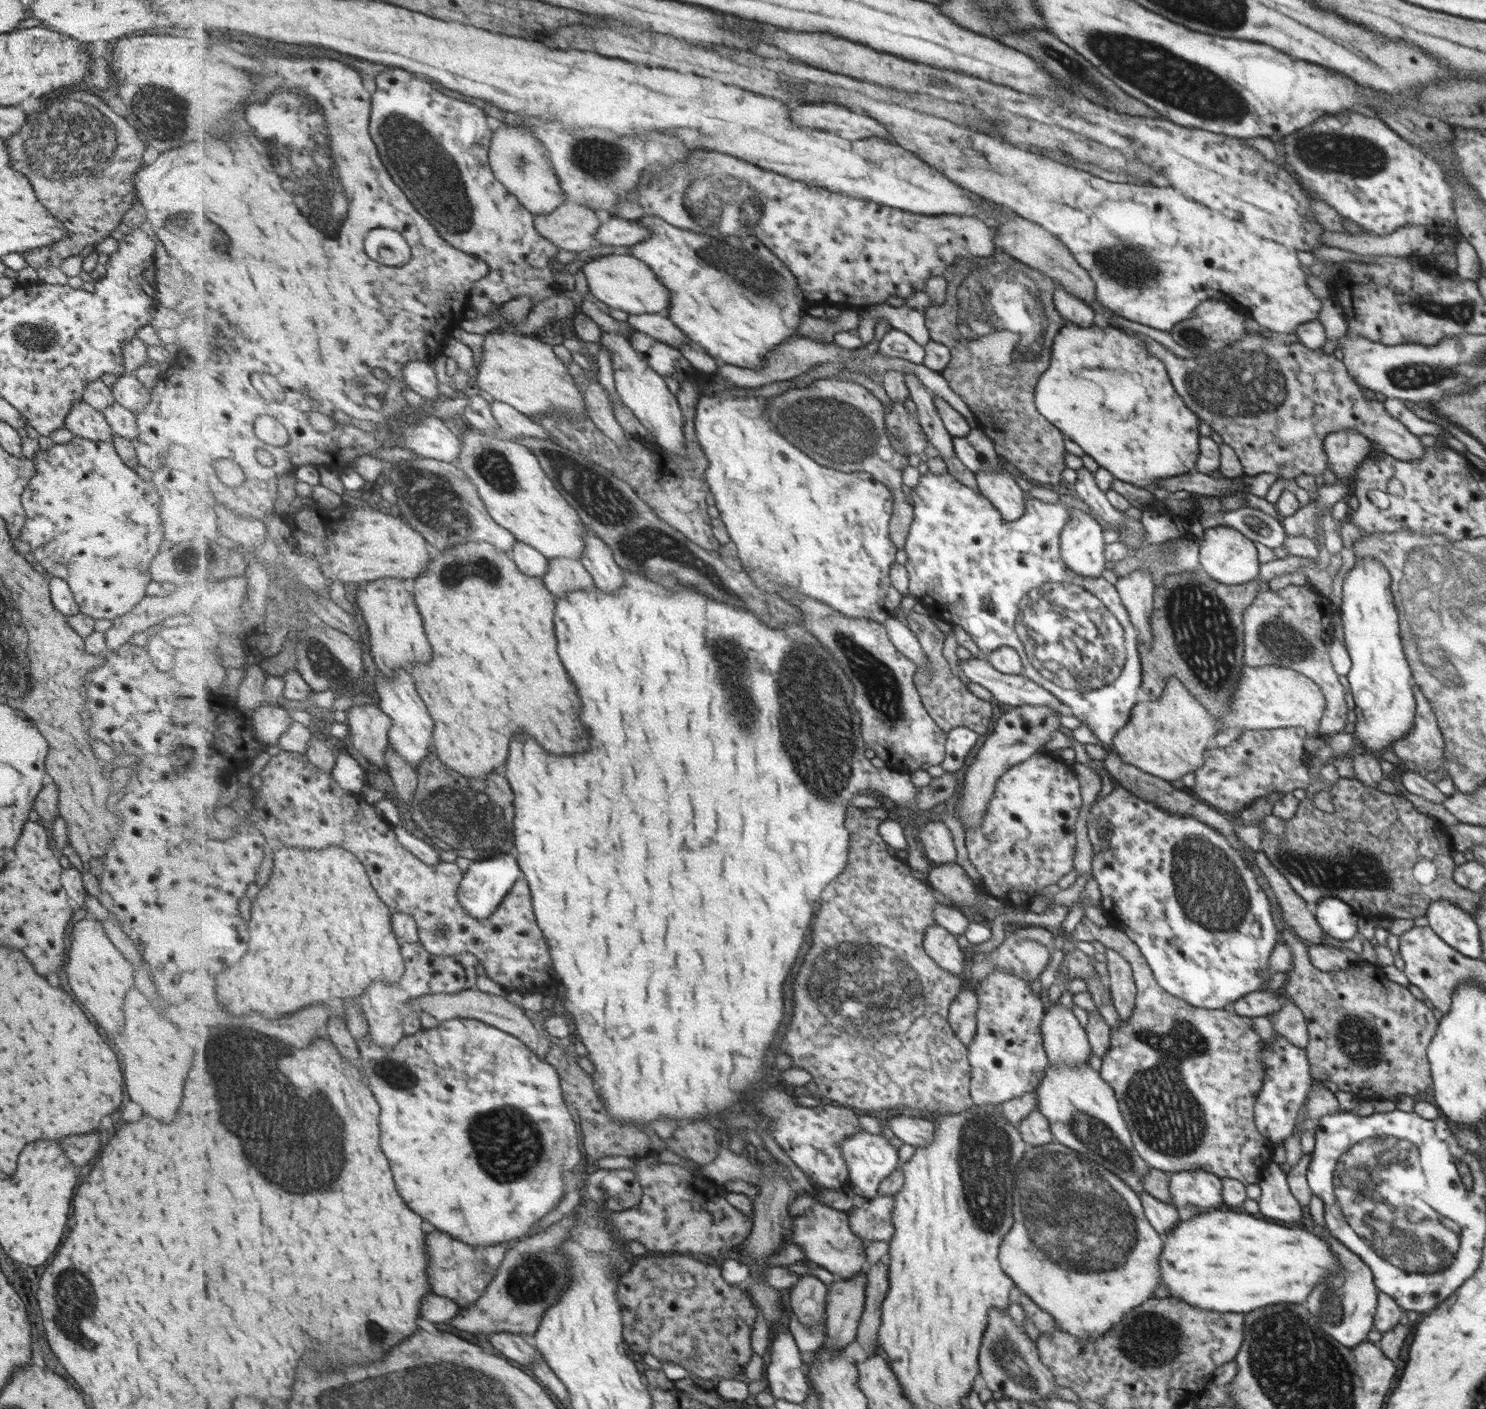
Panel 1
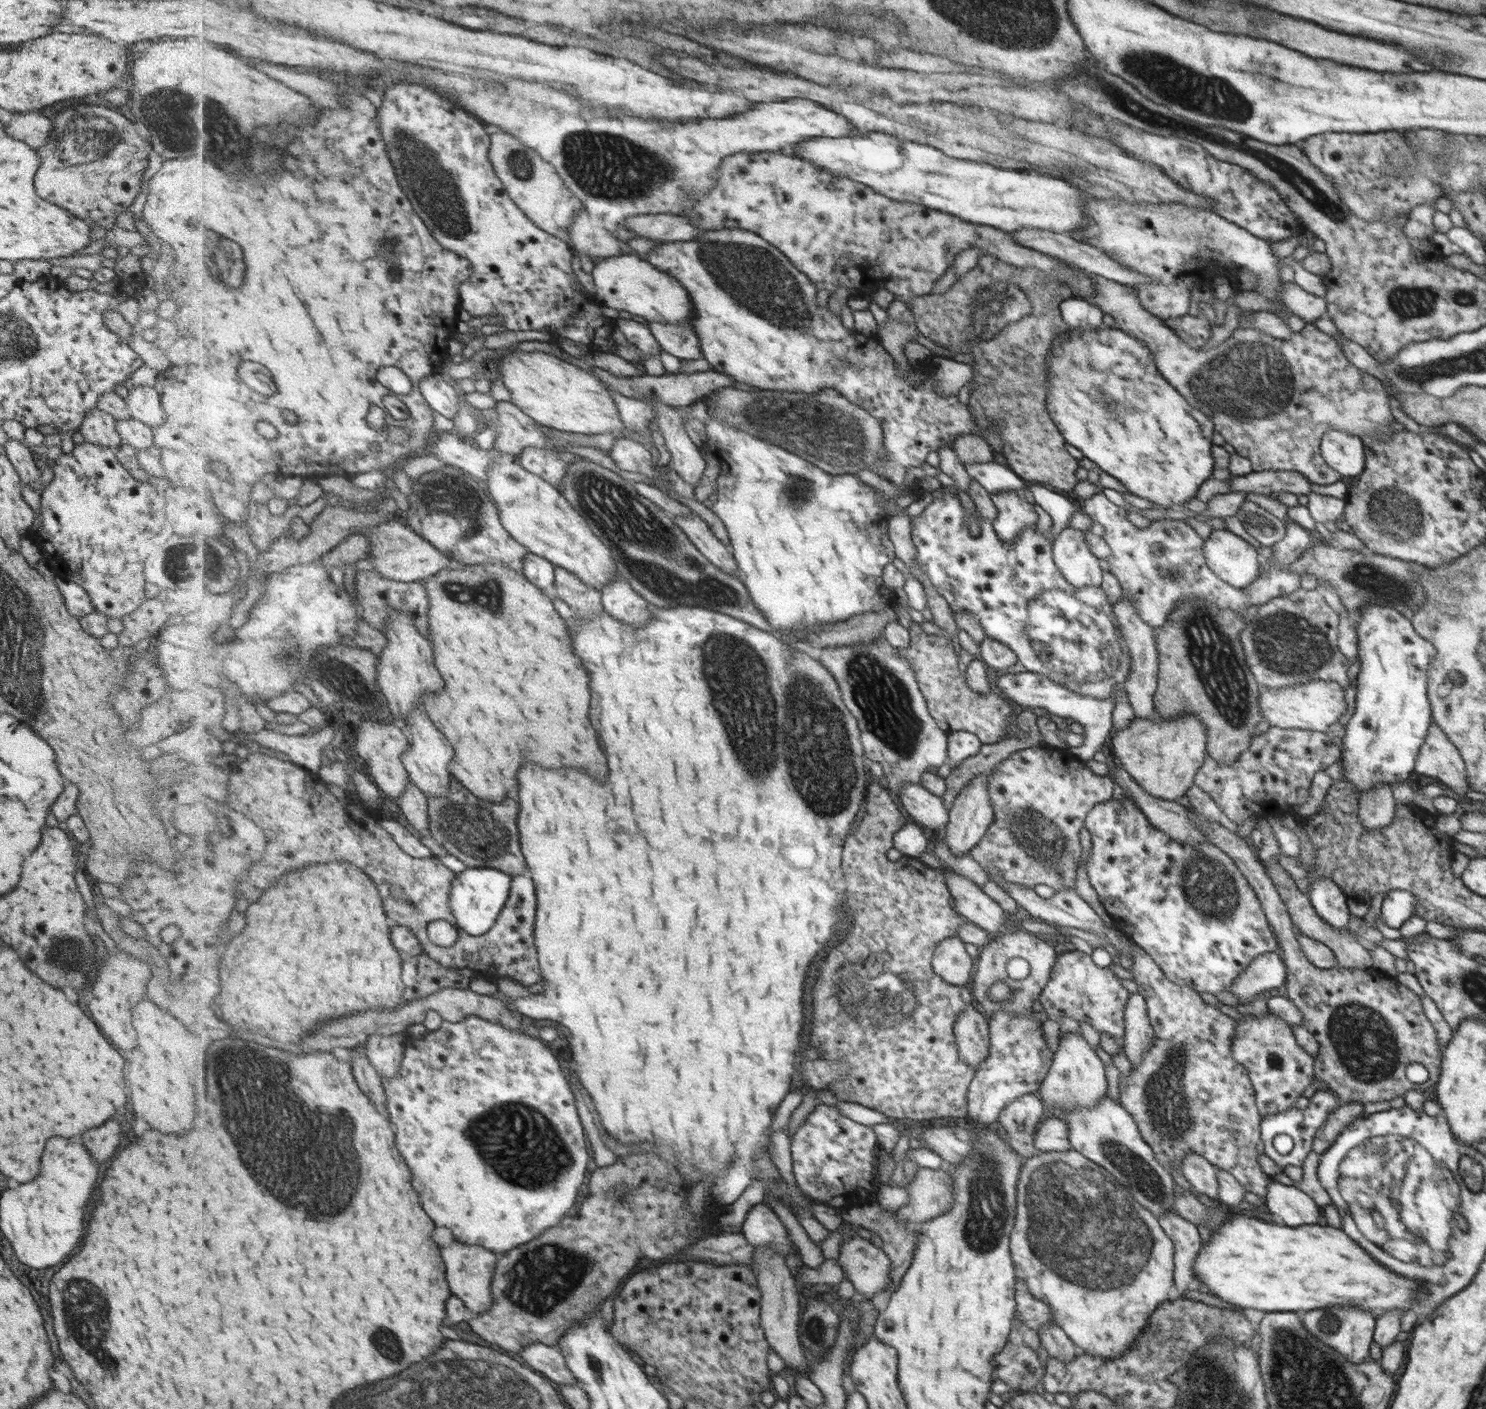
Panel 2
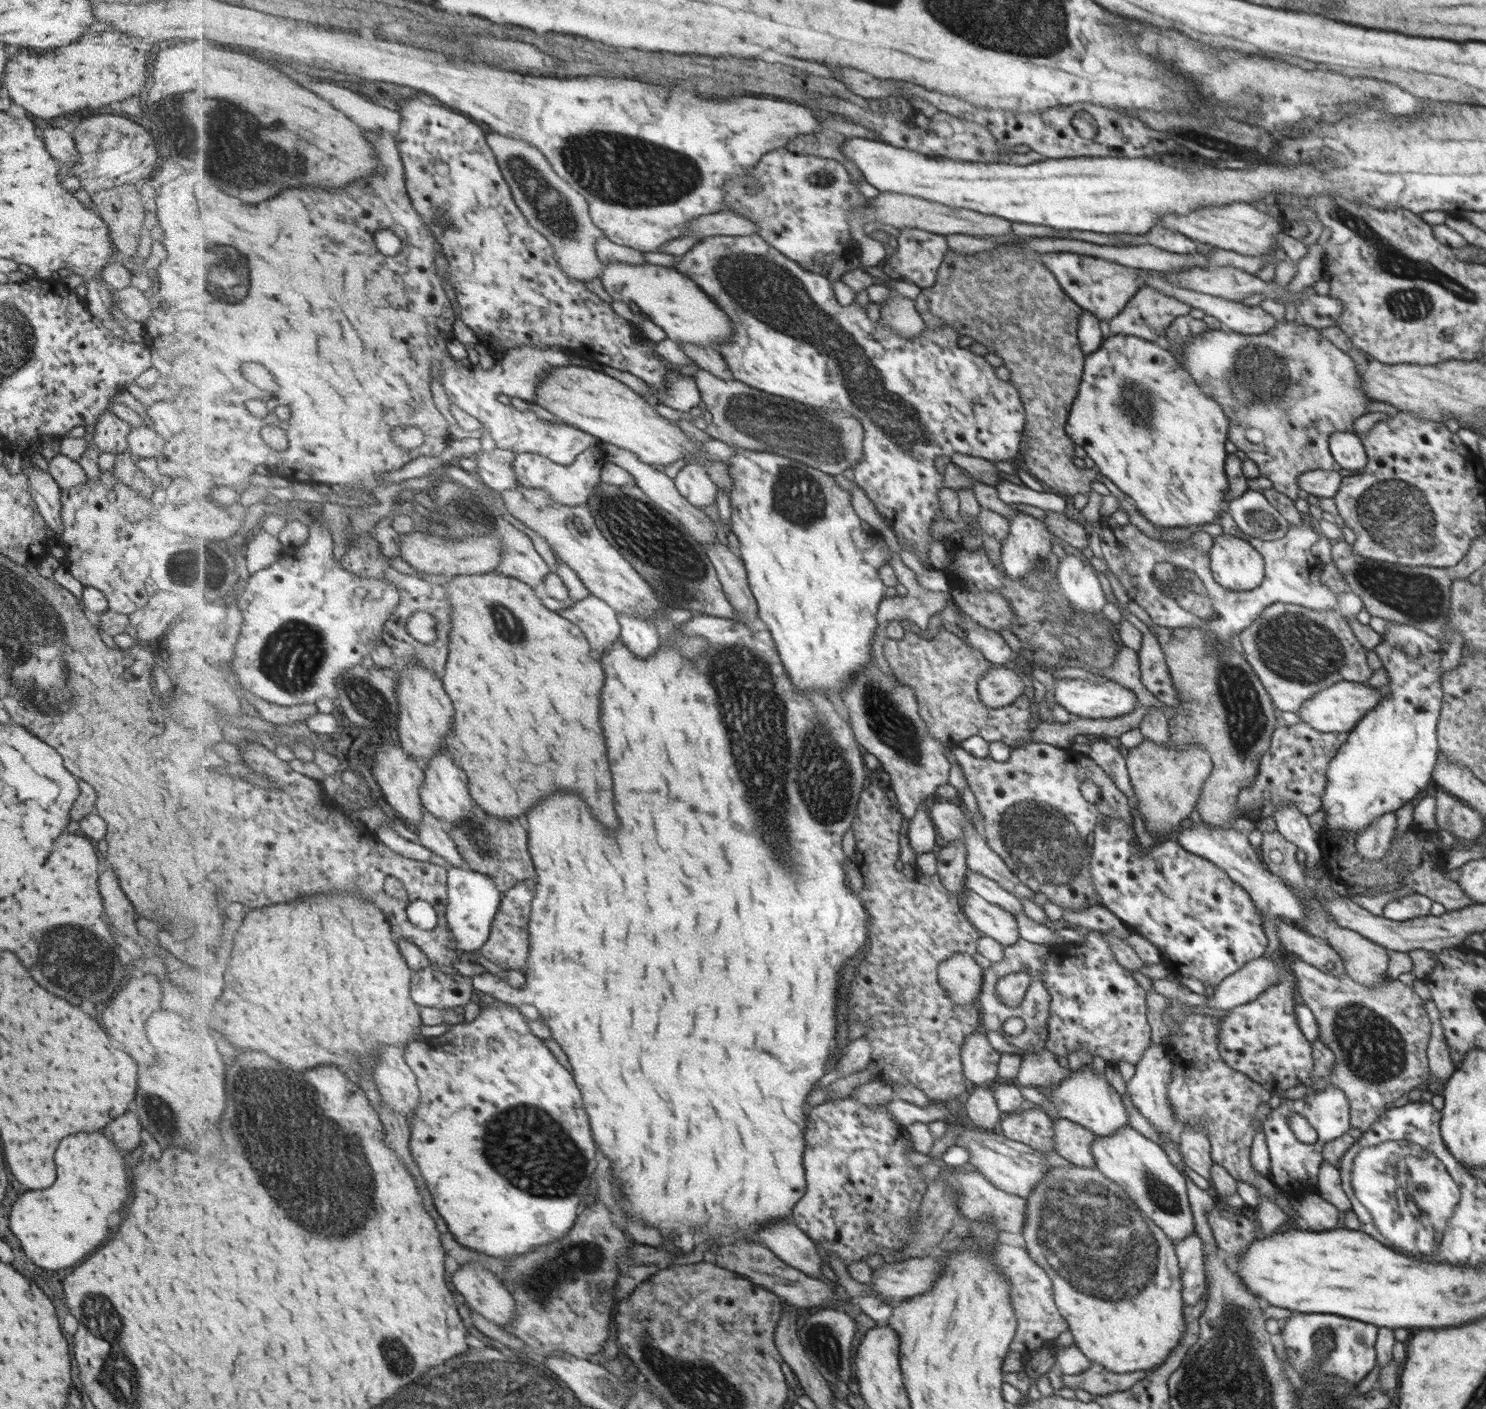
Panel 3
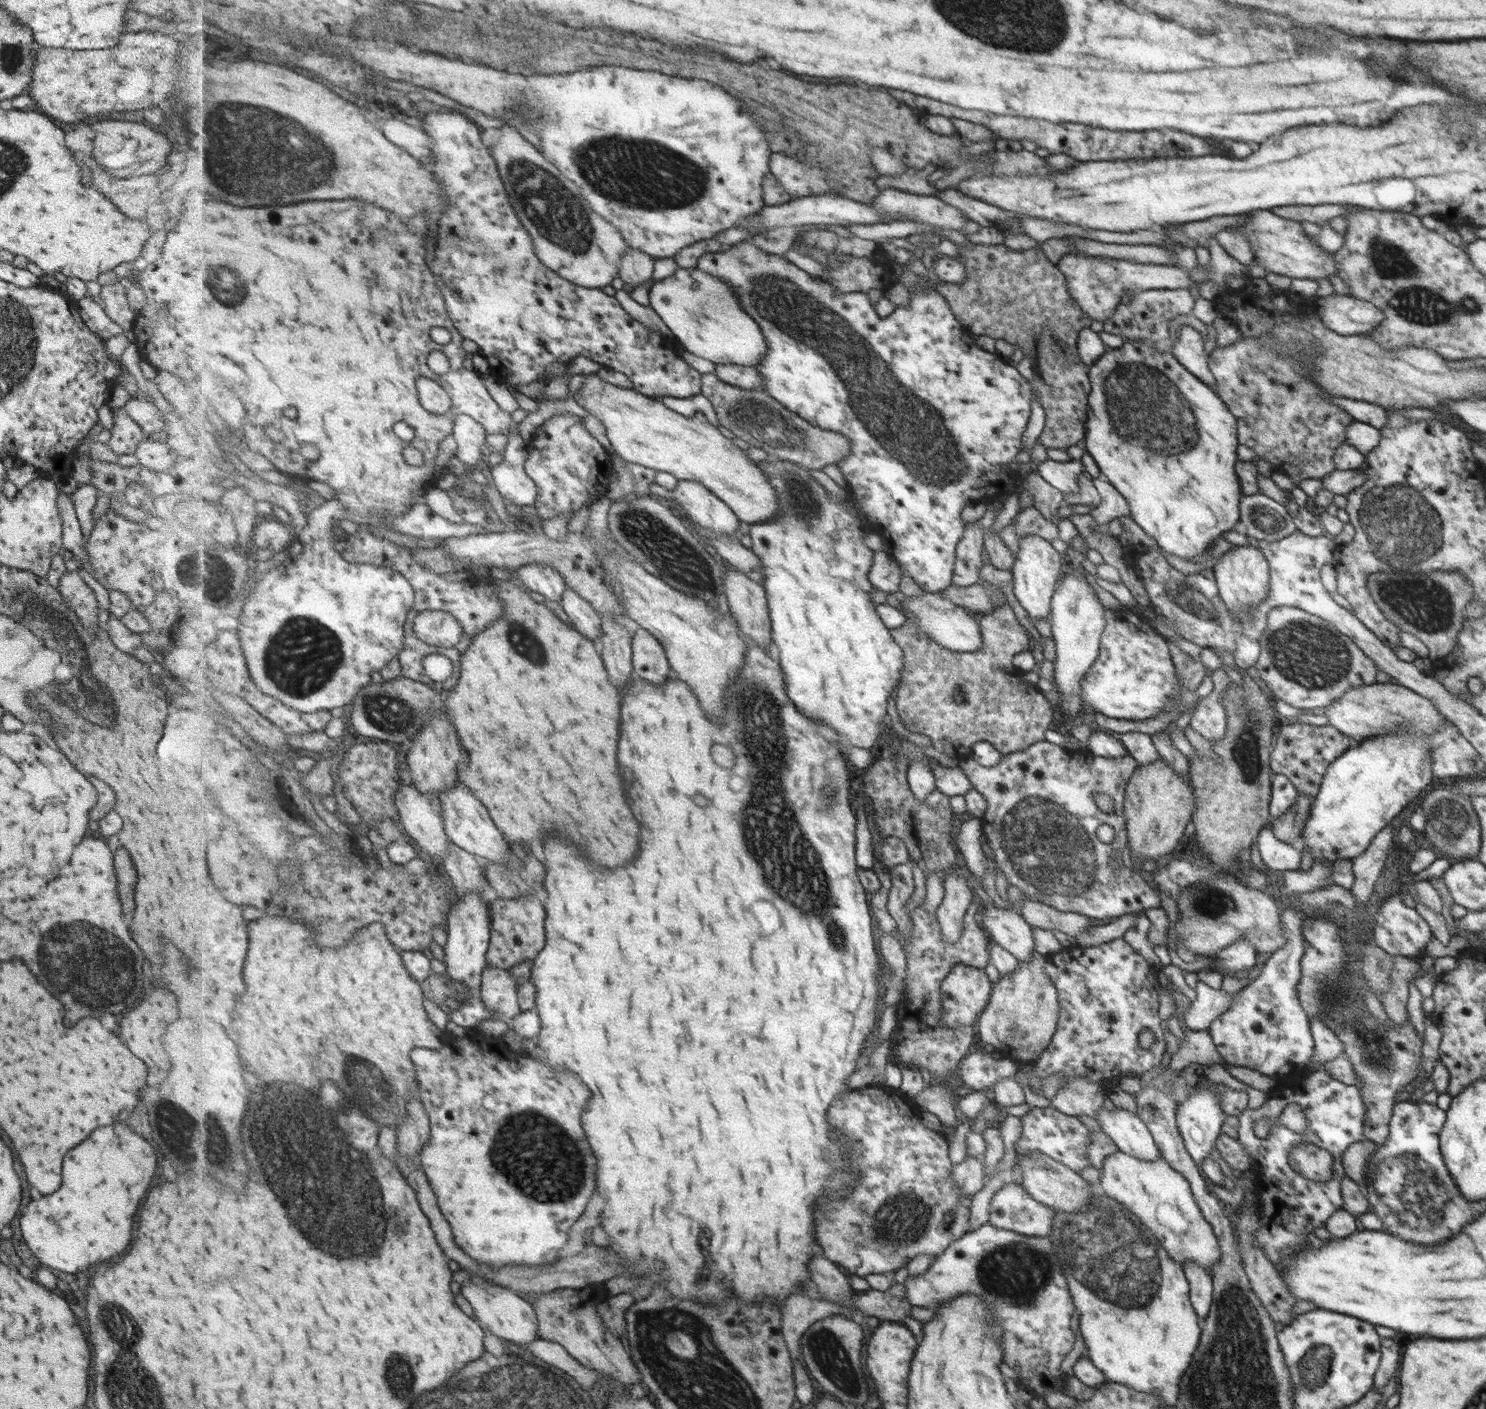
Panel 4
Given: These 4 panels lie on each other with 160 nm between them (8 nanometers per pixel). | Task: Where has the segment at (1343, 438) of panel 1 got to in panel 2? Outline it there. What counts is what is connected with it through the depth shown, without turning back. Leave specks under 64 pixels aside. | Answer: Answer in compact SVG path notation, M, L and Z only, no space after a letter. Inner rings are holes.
M1331 429L1329 432L1325 432L1321 449L1325 464L1329 468L1335 469L1345 481L1350 477L1357 476L1363 470L1365 450L1358 436Z

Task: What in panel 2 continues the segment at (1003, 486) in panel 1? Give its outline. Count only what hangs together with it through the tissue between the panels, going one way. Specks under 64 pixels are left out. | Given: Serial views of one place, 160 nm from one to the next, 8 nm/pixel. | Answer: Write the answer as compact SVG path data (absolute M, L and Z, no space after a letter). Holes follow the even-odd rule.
M1015 491L990 493L989 497L997 510L992 527L1002 541L1015 543L1023 530L1028 530L1037 522L1031 504Z

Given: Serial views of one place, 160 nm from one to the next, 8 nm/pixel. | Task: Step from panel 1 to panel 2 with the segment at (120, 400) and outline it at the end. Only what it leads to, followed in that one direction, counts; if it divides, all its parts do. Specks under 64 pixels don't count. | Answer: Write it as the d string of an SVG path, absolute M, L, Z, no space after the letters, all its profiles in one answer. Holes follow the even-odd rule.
M133 386L127 392L125 405L132 419L150 427L162 423L166 418L159 403L159 394L154 388Z

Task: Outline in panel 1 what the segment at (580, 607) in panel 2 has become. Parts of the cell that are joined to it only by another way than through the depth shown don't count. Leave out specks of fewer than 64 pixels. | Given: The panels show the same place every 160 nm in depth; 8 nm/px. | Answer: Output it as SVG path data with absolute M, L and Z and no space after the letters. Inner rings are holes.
M550 558L548 571L543 576L547 588L557 597L579 589L589 590L594 584L593 575L581 560Z

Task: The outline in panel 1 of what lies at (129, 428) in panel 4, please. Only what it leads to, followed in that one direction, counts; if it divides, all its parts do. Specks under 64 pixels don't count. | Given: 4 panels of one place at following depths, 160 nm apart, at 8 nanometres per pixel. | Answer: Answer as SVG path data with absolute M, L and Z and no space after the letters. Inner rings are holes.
M77 400L63 419L64 427L74 437L95 442L111 442L114 433L106 423L101 411L93 409L85 402Z

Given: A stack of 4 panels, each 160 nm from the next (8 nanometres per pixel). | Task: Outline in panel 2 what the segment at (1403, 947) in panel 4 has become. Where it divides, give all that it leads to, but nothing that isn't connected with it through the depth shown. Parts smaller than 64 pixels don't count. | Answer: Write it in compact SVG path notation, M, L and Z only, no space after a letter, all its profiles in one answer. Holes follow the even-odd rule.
M1391 890L1385 893L1380 905L1379 920L1385 926L1399 929L1417 908L1417 900L1412 893L1403 890Z

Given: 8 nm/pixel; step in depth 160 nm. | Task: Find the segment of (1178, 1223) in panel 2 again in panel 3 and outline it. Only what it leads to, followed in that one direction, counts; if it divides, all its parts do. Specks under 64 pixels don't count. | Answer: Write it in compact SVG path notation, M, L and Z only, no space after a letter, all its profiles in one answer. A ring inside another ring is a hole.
M1195 1230L1187 1238L1176 1242L1176 1253L1183 1281L1182 1299L1187 1306L1193 1306L1206 1286L1202 1240Z

